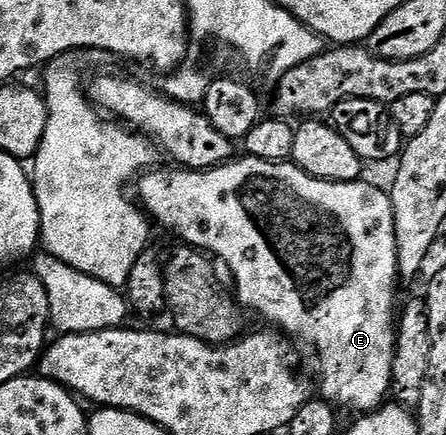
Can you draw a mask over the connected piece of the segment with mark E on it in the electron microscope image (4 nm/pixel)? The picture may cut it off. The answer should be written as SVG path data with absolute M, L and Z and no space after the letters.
M251 157L243 158L233 158L227 163L221 163L218 167L210 167L207 171L149 170L147 173L141 174L138 179L141 199L139 202L142 204L143 210L155 222L157 219L162 226L172 227L174 234L181 235L184 238L181 240L187 246L201 248L215 255L216 258L226 261L226 265L232 271L234 294L241 308L247 309L249 312L251 312L250 310L257 311L268 322L265 324L275 325L285 336L291 337L297 344L299 344L298 342L305 343L312 350L312 355L316 358L316 371L320 374L318 391L323 398L340 409L353 407L356 413L375 411L389 398L392 390L392 366L396 356L396 332L398 330L398 305L396 309L398 253L396 252L396 237L394 235L394 213L392 212L392 200L389 192L387 190L379 191L378 188L364 183L365 181L331 183L315 179L291 161L271 163Z

